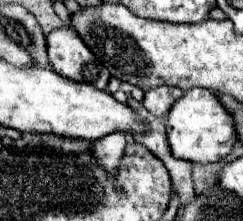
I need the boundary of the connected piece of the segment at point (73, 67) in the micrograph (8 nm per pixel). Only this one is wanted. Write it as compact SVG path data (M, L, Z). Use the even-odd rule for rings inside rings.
M72 28L50 32L46 38L46 52L50 68L60 76L92 84L98 90L106 90L110 72L96 60L96 56Z

